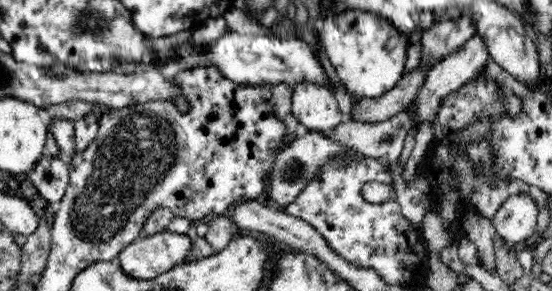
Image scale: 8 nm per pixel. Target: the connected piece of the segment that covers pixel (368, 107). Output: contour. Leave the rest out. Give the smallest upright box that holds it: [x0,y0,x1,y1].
[352,63,432,123]

